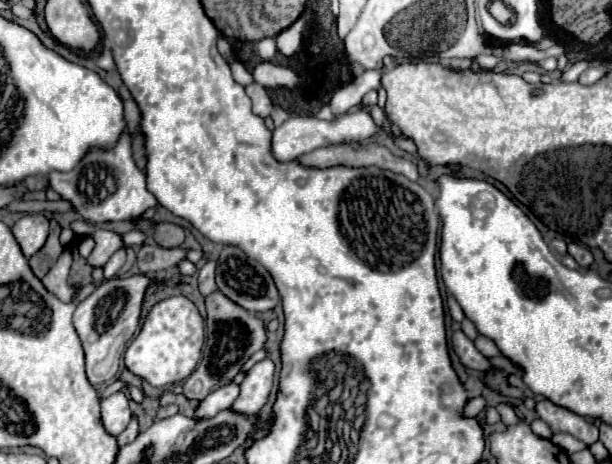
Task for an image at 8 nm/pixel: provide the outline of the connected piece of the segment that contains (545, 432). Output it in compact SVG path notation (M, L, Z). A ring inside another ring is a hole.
M534 419L534 421L530 423L530 429L532 429L538 437L542 437L542 439L552 439L552 429L550 429L548 423L544 423L542 419Z

